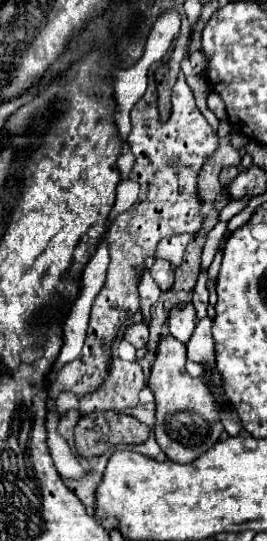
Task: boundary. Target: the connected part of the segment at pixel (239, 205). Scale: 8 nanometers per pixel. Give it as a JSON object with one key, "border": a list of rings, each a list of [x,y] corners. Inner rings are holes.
{"border":[[[245,195],[245,198],[241,198],[241,200],[229,202],[229,204],[227,204],[227,206],[221,210],[221,214],[219,214],[219,220],[231,220],[235,214],[239,214],[241,210],[245,210],[245,206],[249,204],[251,198],[251,196]]]}

